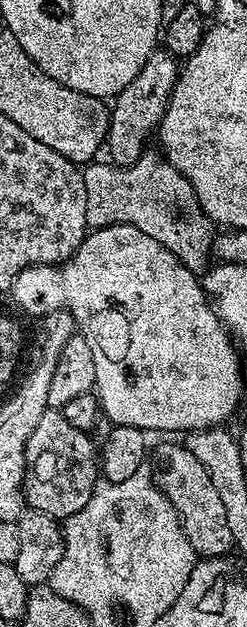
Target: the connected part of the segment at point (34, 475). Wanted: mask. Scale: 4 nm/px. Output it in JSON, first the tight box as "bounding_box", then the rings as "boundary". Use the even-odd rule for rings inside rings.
{"bounding_box":[23,408,98,520],"boundary":[[[49,408],[30,432],[30,440],[26,440],[23,491],[27,509],[66,520],[86,508],[86,500],[90,500],[97,485],[98,451],[90,444],[88,431],[73,428],[59,410]]]}

